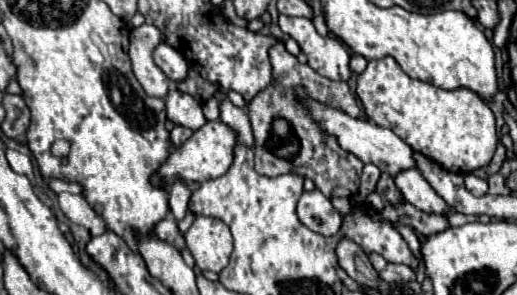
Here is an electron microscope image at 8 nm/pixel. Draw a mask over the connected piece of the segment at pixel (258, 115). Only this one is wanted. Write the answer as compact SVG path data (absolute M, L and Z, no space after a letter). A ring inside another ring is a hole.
M284 42L270 46L270 64L272 64L272 82L262 92L258 92L254 100L246 104L246 114L250 118L252 134L254 134L256 172L264 176L280 176L288 172L300 174L304 178L310 178L326 198L334 198L334 196L350 198L352 194L358 192L360 186L360 174L364 166L362 160L342 150L338 140L334 140L334 136L322 132L318 124L310 118L308 108L296 96L296 88L304 88L308 98L358 118L360 108L348 84L318 76L318 72L314 72L310 66L300 64L284 48Z

